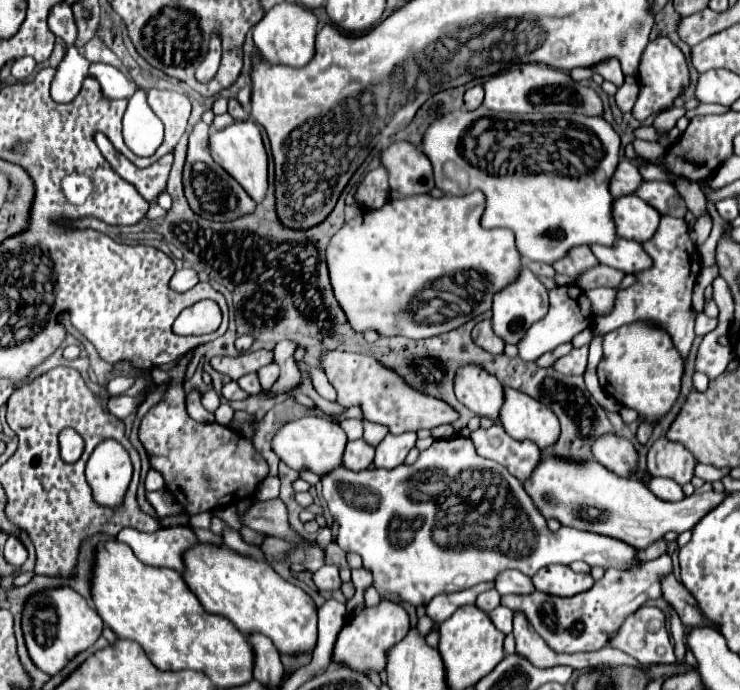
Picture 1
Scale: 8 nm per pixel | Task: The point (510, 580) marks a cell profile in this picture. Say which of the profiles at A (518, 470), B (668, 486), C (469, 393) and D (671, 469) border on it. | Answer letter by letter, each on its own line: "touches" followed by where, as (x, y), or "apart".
A: apart
B: apart
C: apart
D: apart

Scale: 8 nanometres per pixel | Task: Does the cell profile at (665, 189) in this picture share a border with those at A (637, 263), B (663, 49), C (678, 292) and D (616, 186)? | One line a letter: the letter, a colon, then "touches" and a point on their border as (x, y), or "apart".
A: apart
B: apart
C: touches (672, 216)
D: touches (639, 186)

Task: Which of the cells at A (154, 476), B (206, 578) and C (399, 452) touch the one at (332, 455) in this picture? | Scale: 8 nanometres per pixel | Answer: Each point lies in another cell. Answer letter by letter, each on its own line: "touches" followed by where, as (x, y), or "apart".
A: apart
B: apart
C: apart

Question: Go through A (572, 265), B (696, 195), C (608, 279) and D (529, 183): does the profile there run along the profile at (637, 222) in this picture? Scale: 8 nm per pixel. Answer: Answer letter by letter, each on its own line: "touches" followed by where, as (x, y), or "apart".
A: apart
B: apart
C: apart
D: touches (614, 220)

